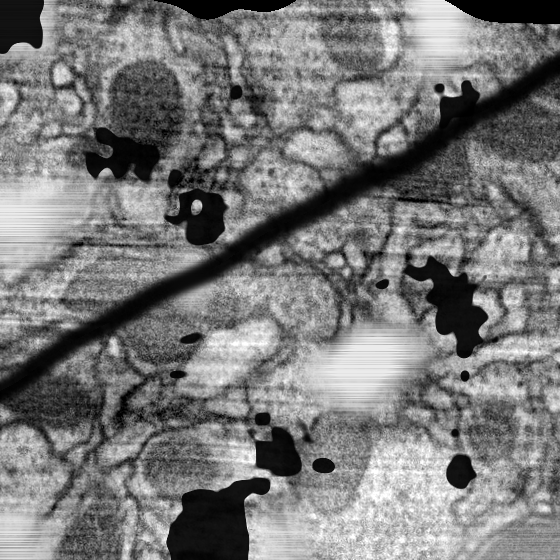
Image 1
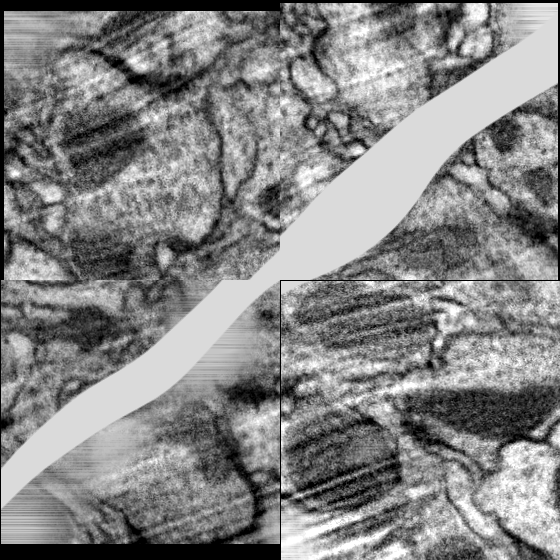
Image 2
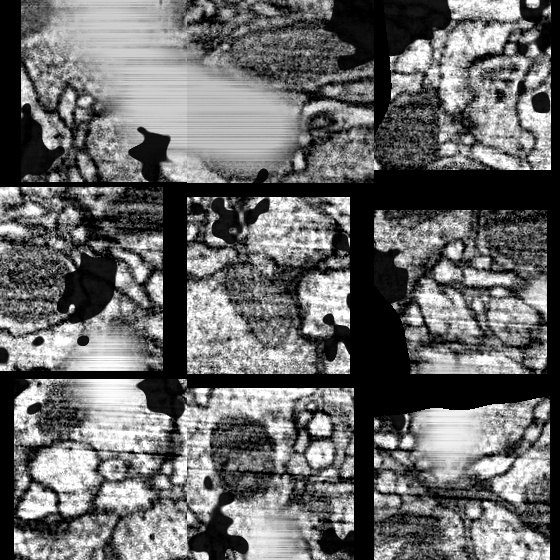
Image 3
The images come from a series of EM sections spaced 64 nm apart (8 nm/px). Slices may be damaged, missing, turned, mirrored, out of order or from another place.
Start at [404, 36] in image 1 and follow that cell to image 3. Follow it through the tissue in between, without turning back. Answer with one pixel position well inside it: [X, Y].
[542, 411]

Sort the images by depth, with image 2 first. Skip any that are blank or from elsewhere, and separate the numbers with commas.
2, 3, 1

